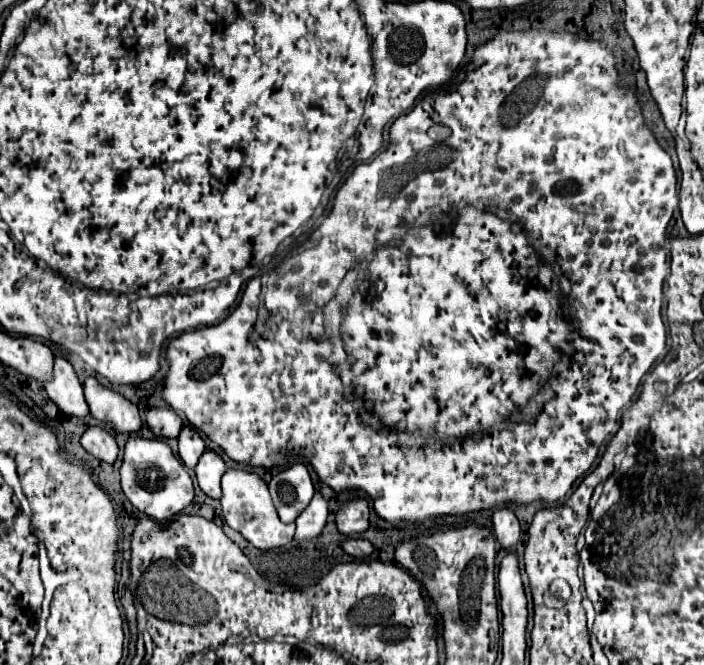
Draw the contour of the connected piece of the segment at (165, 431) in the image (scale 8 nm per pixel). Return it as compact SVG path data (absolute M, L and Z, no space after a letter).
M150 409L146 425L158 439L174 439L182 429L182 421L172 409Z

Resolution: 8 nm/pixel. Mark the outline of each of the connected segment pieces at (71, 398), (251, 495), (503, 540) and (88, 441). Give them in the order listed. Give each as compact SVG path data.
M56 357L56 361L54 361L54 379L50 383L46 383L44 389L50 397L50 401L54 401L64 415L86 417L90 413L88 405L84 401L82 385L80 385L72 365L66 359Z
M228 469L222 477L222 511L226 523L238 531L246 541L250 541L260 551L270 551L284 547L294 537L294 525L286 525L278 519L278 513L272 505L268 485L254 473L242 469Z
M498 509L492 517L494 537L502 545L502 549L512 549L520 541L520 525L516 515L510 509Z
M88 427L86 433L82 435L80 443L98 461L112 465L118 459L118 445L116 445L114 437L102 427Z

